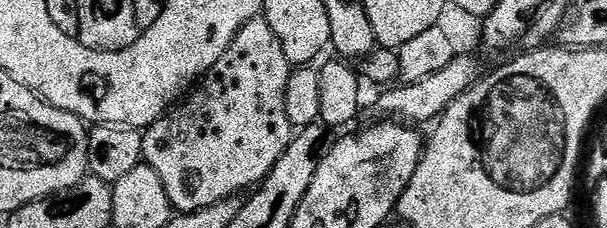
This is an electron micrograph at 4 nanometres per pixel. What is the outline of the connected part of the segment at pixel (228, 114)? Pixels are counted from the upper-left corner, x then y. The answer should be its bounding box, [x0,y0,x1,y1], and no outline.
[142,17,292,212]

